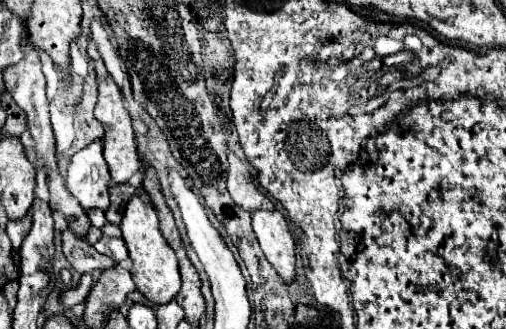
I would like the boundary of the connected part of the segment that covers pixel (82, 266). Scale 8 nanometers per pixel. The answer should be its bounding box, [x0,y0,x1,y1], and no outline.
[63,229,117,275]

